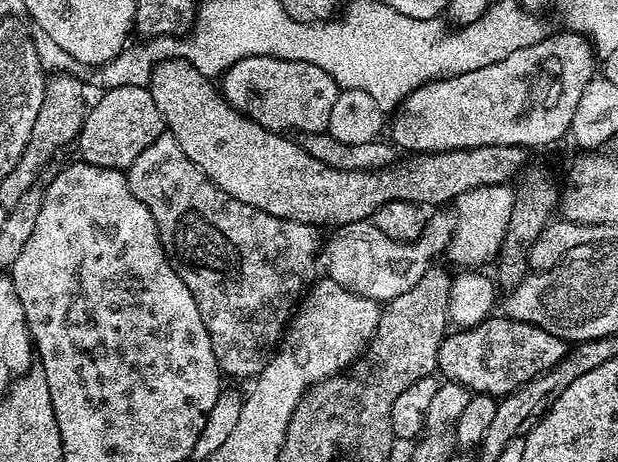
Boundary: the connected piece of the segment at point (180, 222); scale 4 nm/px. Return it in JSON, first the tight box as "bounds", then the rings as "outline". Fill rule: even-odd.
{"bounds":[125,130,316,377],"outline":[[[166,130],[137,154],[125,175],[129,190],[153,214],[163,252],[201,310],[220,373],[224,377],[258,376],[282,341],[301,297],[316,279],[316,229],[237,202],[185,158]]]}

